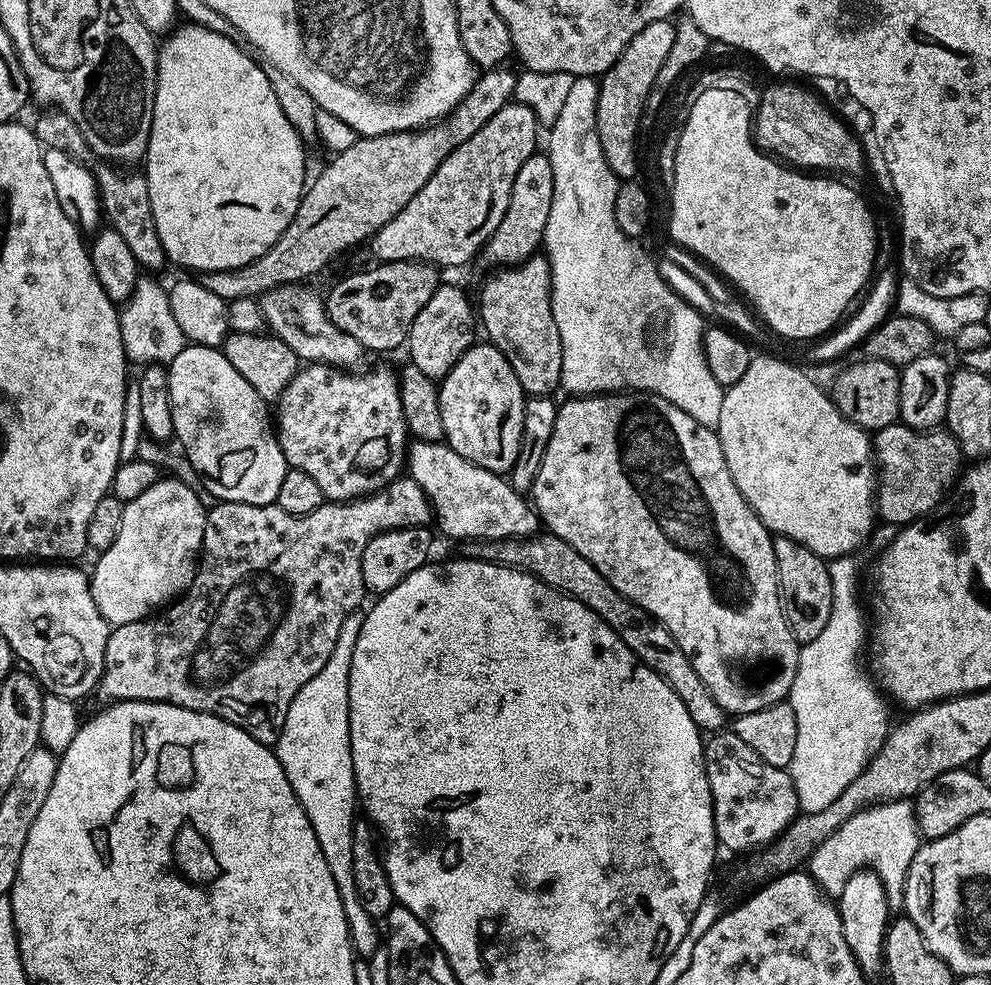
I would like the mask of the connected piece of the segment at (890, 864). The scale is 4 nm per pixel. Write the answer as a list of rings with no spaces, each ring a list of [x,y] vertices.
[[[911,799],[888,800],[872,804],[852,815],[834,832],[823,840],[807,859],[806,868],[809,876],[819,885],[822,892],[830,898],[838,898],[844,885],[853,875],[861,870],[873,871],[883,884],[884,893],[891,909],[896,910],[904,900],[904,888],[908,886],[908,872],[913,864],[914,854],[920,848],[922,837],[917,826],[915,803]]]

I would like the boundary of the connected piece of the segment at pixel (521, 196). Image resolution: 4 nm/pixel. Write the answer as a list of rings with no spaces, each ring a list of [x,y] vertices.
[[[537,154],[526,158],[518,175],[514,177],[514,190],[510,194],[510,206],[506,206],[506,214],[502,214],[502,222],[498,222],[498,230],[482,249],[482,260],[492,266],[511,266],[535,255],[544,243],[546,218],[550,214],[550,198],[554,196],[554,176],[550,170],[547,155]]]

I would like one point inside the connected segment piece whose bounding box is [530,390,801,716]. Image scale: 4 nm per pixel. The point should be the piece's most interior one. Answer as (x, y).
(643, 492)

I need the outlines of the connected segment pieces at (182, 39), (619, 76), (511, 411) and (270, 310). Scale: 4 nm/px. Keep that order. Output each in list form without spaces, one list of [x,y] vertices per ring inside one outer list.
[[[189,22],[173,27],[163,40],[156,54],[156,91],[150,96],[148,147],[144,149],[142,161],[142,173],[149,186],[150,210],[153,212],[154,226],[164,247],[164,254],[172,264],[174,262],[180,268],[193,268],[193,273],[196,274],[229,272],[262,258],[262,254],[266,254],[266,250],[270,250],[270,246],[274,246],[274,242],[282,238],[286,226],[290,226],[306,187],[306,179],[304,180],[306,144],[300,139],[294,126],[290,126],[286,114],[282,114],[278,98],[274,98],[270,78],[266,78],[263,67],[259,63],[256,65],[243,52],[245,49],[241,45],[214,30],[206,30],[206,26]]]
[[[671,19],[650,22],[646,30],[638,30],[634,38],[626,46],[626,50],[614,62],[609,72],[605,72],[599,81],[598,94],[598,138],[602,146],[602,154],[610,166],[610,170],[621,181],[633,179],[636,172],[636,136],[640,132],[639,118],[644,103],[655,84],[658,70],[666,62],[667,55],[674,43],[675,23]]]
[[[490,342],[473,343],[439,381],[444,440],[462,458],[491,472],[511,473],[522,442],[526,393],[510,362]]]
[[[303,283],[283,284],[280,288],[272,288],[259,297],[260,309],[264,315],[265,325],[279,338],[294,350],[294,354],[301,361],[313,364],[331,364],[341,370],[351,369],[366,356],[358,338],[350,338],[334,322],[330,322],[328,311],[324,308],[324,300]]]

